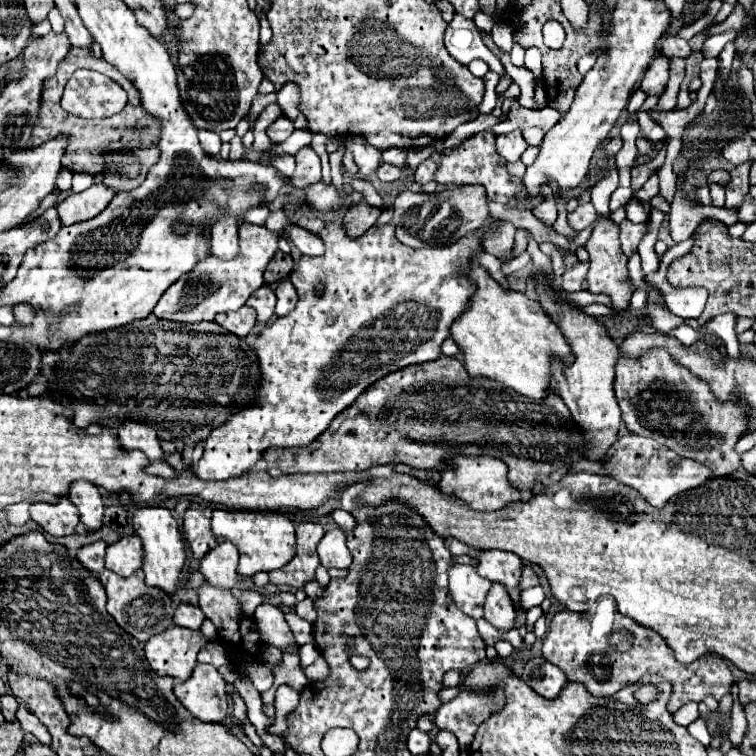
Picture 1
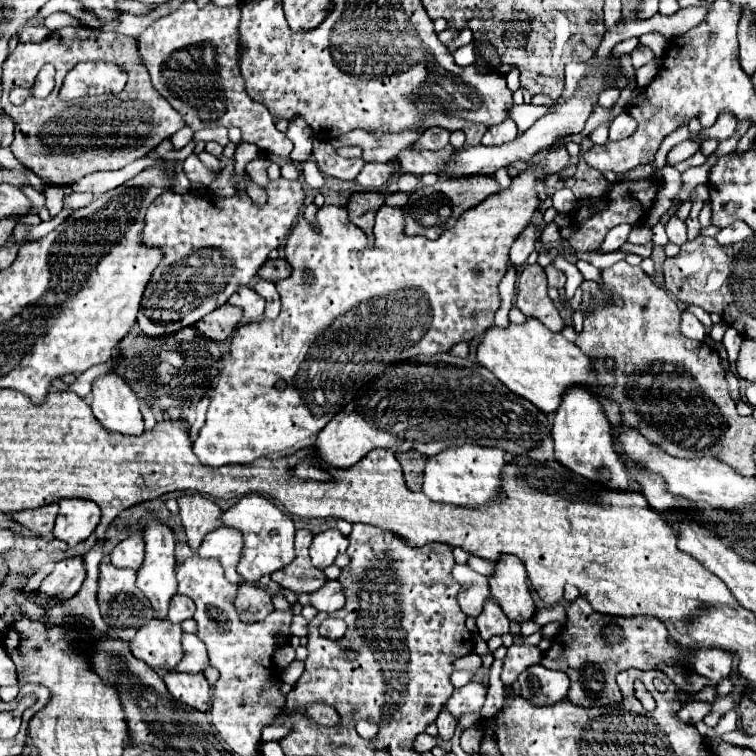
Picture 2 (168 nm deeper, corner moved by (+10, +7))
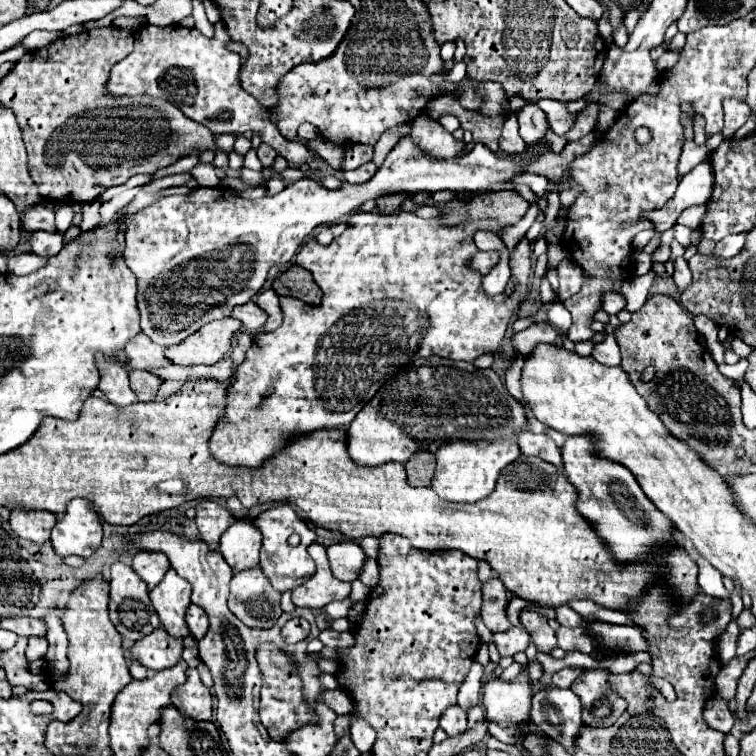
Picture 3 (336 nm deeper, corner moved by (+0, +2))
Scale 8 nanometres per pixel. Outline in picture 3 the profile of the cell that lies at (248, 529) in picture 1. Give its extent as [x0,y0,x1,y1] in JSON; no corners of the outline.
[253,502,317,592]

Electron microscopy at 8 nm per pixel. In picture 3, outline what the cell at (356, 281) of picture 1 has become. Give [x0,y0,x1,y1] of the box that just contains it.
[209,210,531,468]

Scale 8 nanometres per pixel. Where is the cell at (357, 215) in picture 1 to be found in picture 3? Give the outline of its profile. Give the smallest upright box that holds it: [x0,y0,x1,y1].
[377,196,403,214]

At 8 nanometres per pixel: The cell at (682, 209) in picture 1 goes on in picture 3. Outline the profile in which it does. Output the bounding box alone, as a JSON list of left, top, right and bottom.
[673,258,691,290]

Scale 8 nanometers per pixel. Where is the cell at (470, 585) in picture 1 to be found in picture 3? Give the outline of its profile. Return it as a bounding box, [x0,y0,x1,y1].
[481,578,511,632]

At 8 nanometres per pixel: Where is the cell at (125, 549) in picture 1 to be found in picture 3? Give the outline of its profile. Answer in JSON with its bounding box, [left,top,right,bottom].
[131,550,169,590]

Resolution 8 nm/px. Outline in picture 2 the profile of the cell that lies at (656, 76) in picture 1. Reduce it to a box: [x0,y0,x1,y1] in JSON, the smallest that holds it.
[631,47,653,69]

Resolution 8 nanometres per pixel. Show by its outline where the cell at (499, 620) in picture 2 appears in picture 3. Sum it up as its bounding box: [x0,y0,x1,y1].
[493,628,529,656]

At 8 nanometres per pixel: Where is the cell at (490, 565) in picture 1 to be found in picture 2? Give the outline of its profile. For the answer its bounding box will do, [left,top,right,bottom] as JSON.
[489,555,535,621]

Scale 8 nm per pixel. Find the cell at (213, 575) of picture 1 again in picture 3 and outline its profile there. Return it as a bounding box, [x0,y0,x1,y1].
[219,520,259,572]

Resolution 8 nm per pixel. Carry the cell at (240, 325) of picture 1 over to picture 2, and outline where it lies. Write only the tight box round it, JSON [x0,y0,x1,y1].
[195,303,243,343]

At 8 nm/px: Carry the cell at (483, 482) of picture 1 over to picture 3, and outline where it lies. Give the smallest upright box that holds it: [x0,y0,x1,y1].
[431,440,521,502]

